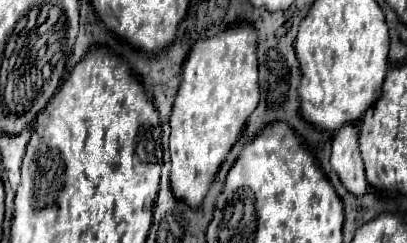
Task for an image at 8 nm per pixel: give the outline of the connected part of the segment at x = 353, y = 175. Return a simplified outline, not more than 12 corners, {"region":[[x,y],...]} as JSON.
{"region":[[359,126],[335,132],[331,166],[355,196],[369,190]]}

